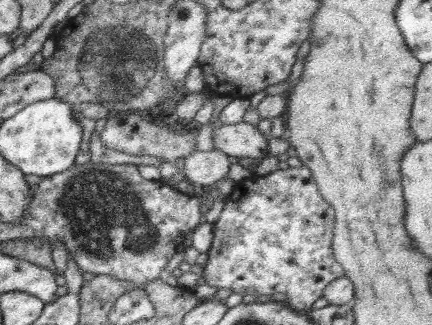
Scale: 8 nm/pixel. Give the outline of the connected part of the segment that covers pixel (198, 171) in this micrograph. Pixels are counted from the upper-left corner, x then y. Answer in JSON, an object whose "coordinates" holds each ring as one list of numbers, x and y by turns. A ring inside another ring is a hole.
{"coordinates":[[194,150,184,158,184,177,198,189,212,188,216,181,226,178,231,163,228,155,220,150,199,151]]}

